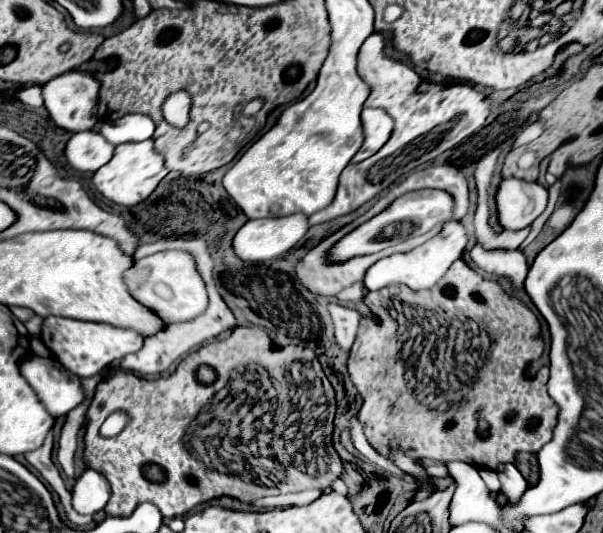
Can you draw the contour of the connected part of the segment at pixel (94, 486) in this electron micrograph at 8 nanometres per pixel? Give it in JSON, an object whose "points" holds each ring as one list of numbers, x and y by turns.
{"points":[[86,469,74,483,72,507,82,515,94,515,106,507,110,493,108,479,96,469]]}

